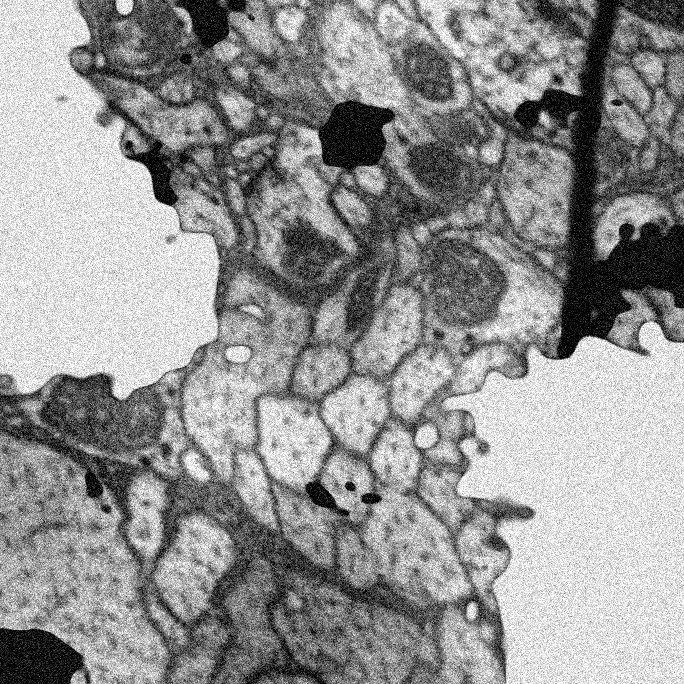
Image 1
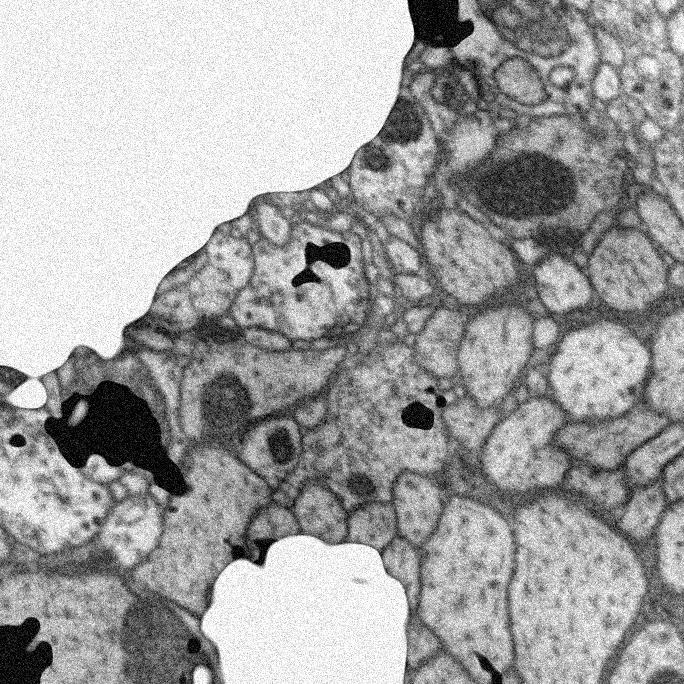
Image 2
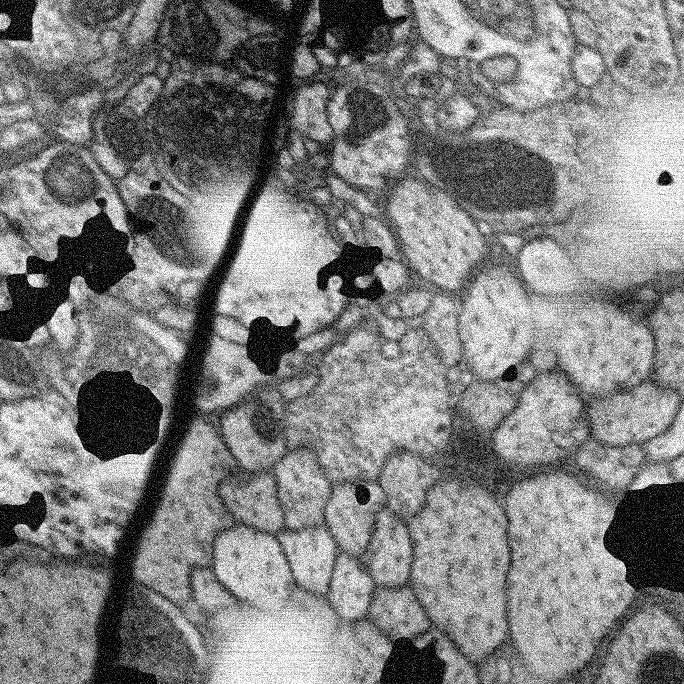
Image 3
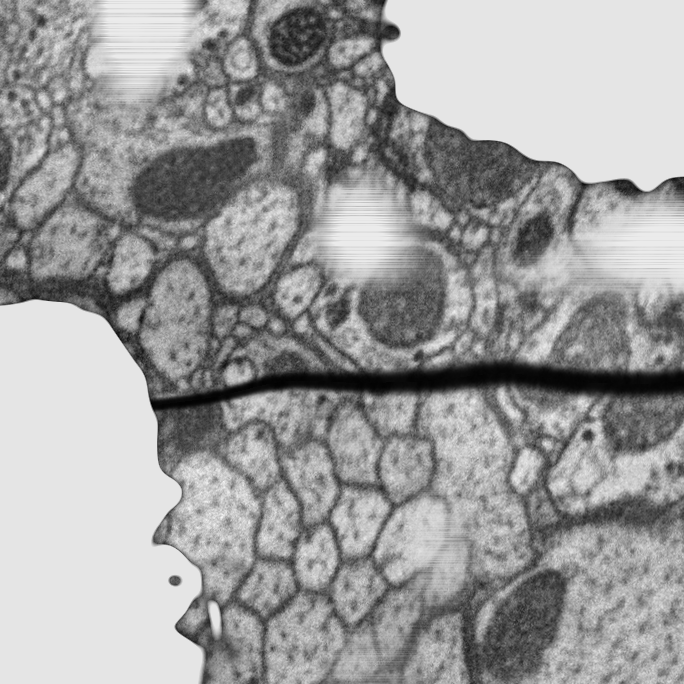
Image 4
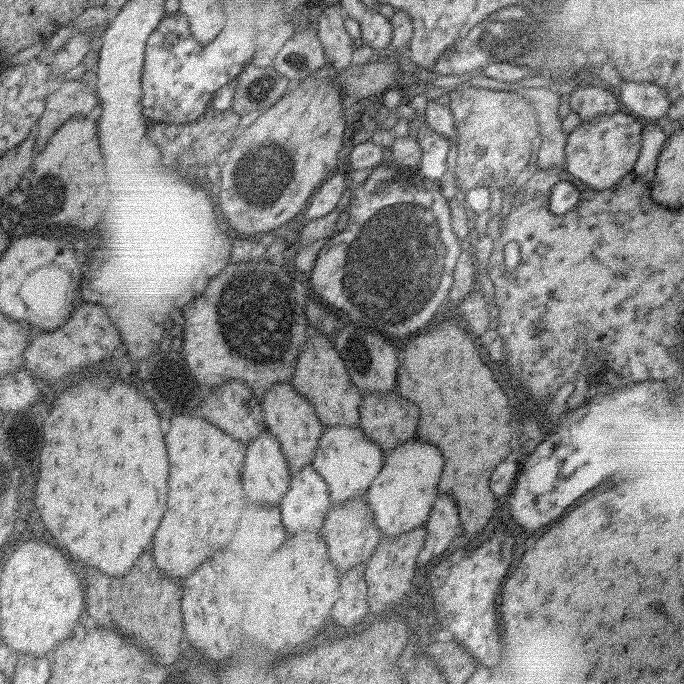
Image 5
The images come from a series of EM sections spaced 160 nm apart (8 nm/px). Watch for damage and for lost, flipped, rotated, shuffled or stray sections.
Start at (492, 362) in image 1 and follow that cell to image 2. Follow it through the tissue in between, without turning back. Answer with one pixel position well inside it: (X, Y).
(416, 500)

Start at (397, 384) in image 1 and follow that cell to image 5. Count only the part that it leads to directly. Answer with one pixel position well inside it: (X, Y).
(290, 418)

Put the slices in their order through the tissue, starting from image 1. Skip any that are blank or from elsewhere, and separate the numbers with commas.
1, 5, 4, 3, 2

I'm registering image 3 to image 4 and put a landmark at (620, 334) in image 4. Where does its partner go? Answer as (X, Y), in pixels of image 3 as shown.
(84, 316)

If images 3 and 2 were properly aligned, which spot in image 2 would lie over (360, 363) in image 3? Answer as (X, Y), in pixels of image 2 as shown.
(376, 367)

